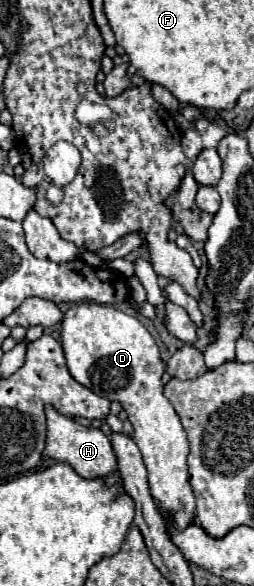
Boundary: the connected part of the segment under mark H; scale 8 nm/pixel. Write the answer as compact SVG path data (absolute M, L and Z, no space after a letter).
M46 406L46 448L44 456L70 464L82 478L100 478L108 476L116 470L116 456L112 452L110 440L104 436L102 430L92 426L80 426L76 420L56 412L54 406Z

